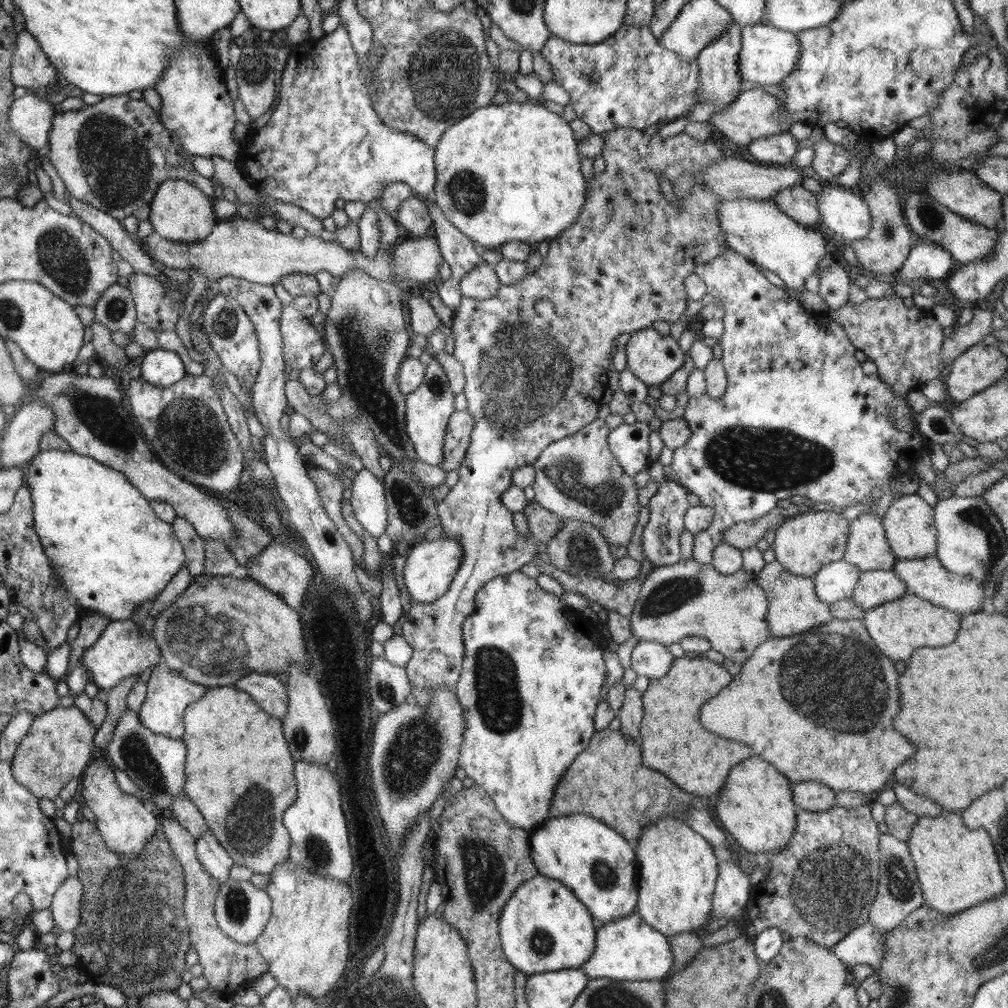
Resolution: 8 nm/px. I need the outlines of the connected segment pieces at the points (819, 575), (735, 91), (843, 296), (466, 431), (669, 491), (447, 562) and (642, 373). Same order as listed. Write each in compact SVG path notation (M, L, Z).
M844 559L823 564L813 576L817 597L826 603L849 599L861 572L857 566Z
M732 23L727 31L720 35L720 38L700 51L696 58L699 66L699 81L701 82L697 104L709 100L714 104L716 111L723 111L735 101L736 97L739 97L742 80L739 75L738 55L742 48L741 43L741 28L736 23Z
M826 261L820 266L818 294L828 304L830 309L835 309L846 304L849 300L851 280L848 272L840 264Z
M456 409L450 415L447 433L444 437L444 458L439 466L446 473L452 470L457 471L460 468L460 464L463 464L474 425L475 420L467 410L458 411Z
M664 480L649 500L650 517L642 533L643 553L656 567L676 564L681 559L679 538L685 529L684 515L691 507L688 503L689 493L689 490L676 480Z
M440 537L430 542L422 540L409 547L405 552L407 559L402 572L404 586L406 586L412 600L420 603L431 603L448 590L451 580L459 571L463 557L463 548L457 538Z
M642 329L631 334L632 338L626 344L627 369L641 380L644 386L656 386L662 384L667 378L672 376L686 360L681 346L670 335L662 336L654 329Z

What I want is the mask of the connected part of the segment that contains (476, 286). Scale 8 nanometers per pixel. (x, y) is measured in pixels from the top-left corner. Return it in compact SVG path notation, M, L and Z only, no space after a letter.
M485 262L466 273L459 282L462 296L478 300L491 299L500 287L493 266Z

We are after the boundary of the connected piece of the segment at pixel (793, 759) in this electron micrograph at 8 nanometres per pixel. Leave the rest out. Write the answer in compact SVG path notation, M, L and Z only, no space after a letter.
M832 619L826 624L809 628L807 631L787 637L770 637L762 644L759 644L750 655L750 658L744 661L742 672L738 676L733 677L732 684L722 688L712 700L708 700L700 708L700 722L704 724L706 730L710 730L714 734L720 734L724 738L740 740L740 742L748 744L754 750L754 754L762 756L766 762L770 762L778 772L782 772L792 782L818 780L820 784L826 784L833 791L851 790L852 792L874 796L884 790L884 784L893 777L892 770L916 752L916 748L910 744L910 740L904 738L902 734L898 734L894 730L894 726L892 726L892 718L896 716L896 712L900 708L898 706L898 698L900 698L900 692L898 692L898 672L896 672L892 660L888 656L884 656L882 651L875 645L863 621L860 619Z

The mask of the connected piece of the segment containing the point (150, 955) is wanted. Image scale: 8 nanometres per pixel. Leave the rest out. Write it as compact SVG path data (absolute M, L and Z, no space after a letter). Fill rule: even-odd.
M85 818L78 819L71 826L71 848L70 853L76 857L79 866L79 872L76 875L78 880L81 880L83 886L82 904L81 904L81 923L73 930L75 936L72 953L78 956L78 967L81 972L88 976L88 980L96 984L110 985L125 994L125 998L142 998L154 992L159 991L176 991L182 984L182 972L187 968L186 953L191 948L191 940L189 937L189 926L185 917L185 877L183 876L183 866L174 854L174 851L169 845L169 840L165 837L161 828L156 829L152 838L145 844L143 851L136 856L119 855L112 852L103 841L100 831Z

